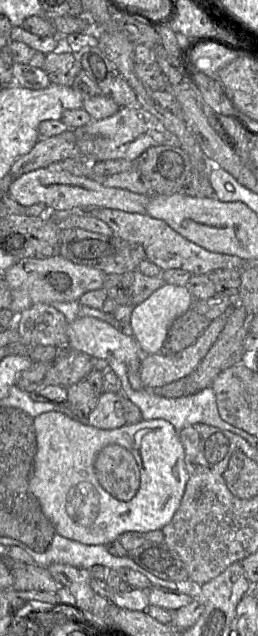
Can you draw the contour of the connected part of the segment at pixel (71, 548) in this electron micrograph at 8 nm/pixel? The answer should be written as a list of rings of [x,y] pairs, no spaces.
[[[55,534],[53,537],[52,543],[49,545],[49,548],[45,551],[41,551],[39,553],[33,551],[28,545],[23,543],[23,550],[25,550],[33,559],[33,562],[42,567],[48,567],[53,563],[61,563],[74,566],[80,569],[89,569],[94,565],[102,565],[110,569],[118,569],[121,567],[127,567],[132,570],[143,573],[148,577],[152,586],[161,586],[163,588],[186,588],[186,587],[177,587],[175,583],[168,582],[162,579],[159,579],[145,571],[140,566],[138,566],[132,559],[128,556],[126,557],[118,557],[111,555],[105,545],[87,545],[80,543],[78,541],[70,540],[60,536],[59,534]]]

